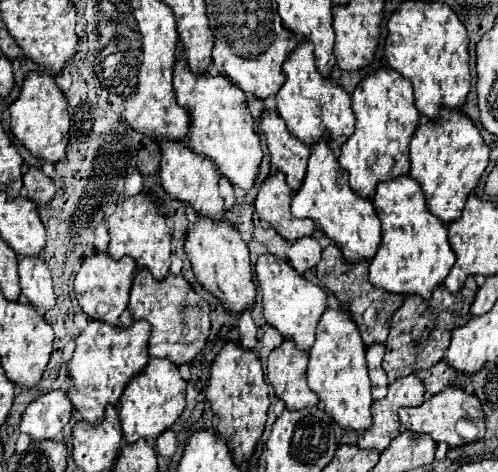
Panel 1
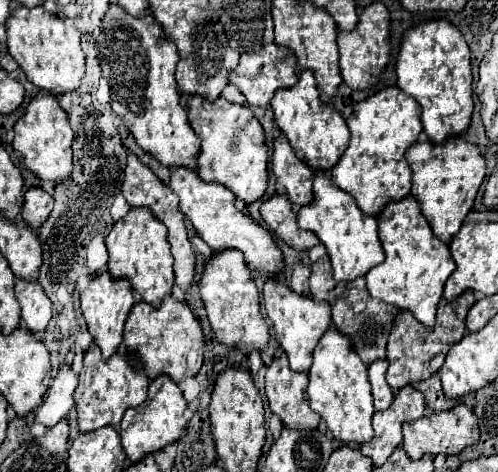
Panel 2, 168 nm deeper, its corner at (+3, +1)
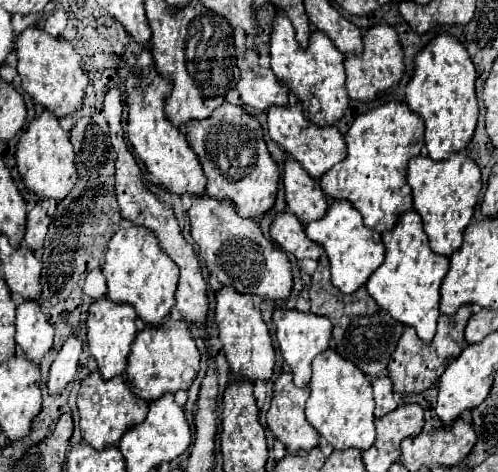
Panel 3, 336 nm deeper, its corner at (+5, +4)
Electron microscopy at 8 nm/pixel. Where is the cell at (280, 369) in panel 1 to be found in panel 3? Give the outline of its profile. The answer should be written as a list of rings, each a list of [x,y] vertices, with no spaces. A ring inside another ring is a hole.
[[[281,372],[273,386],[271,406],[267,410],[267,424],[275,438],[279,438],[287,450],[307,450],[319,444],[319,434],[305,418],[305,402],[309,386],[297,388],[291,372]]]

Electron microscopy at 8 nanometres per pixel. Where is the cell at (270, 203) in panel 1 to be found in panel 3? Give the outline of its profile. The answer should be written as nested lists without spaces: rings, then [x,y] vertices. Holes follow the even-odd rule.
[[[287,210],[275,214],[271,224],[271,240],[299,260],[301,258],[317,260],[321,256],[321,246],[305,236],[303,224]]]

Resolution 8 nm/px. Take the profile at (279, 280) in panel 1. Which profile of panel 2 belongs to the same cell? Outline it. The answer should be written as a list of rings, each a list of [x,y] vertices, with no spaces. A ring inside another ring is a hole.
[[[267,281],[263,295],[265,295],[267,317],[275,325],[277,341],[281,343],[283,351],[287,353],[291,369],[293,371],[309,371],[311,353],[331,323],[331,307],[327,303],[315,303],[311,297],[301,297],[277,281]]]

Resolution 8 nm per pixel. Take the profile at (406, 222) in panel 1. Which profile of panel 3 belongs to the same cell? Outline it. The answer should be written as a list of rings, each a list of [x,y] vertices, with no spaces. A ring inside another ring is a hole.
[[[407,210],[397,218],[397,224],[381,234],[383,244],[385,244],[385,260],[381,264],[379,270],[375,270],[365,288],[371,294],[371,298],[381,306],[387,308],[391,312],[391,316],[395,316],[395,320],[399,320],[401,324],[413,326],[417,330],[417,336],[421,336],[421,340],[429,342],[435,334],[435,326],[437,326],[437,316],[439,316],[439,286],[441,280],[445,278],[445,274],[449,272],[449,258],[435,254],[429,246],[427,234],[423,232],[423,220],[415,210]]]

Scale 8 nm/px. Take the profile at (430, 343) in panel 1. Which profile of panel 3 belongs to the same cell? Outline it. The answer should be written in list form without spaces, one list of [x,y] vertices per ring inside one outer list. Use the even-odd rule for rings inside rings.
[[[461,306],[451,316],[445,316],[445,314],[439,316],[437,332],[435,332],[431,342],[423,342],[417,336],[415,328],[407,326],[403,336],[399,338],[397,348],[391,354],[391,360],[389,360],[389,366],[387,366],[389,378],[393,382],[393,390],[399,392],[399,394],[411,394],[411,392],[423,392],[429,386],[433,386],[437,382],[437,378],[443,374],[443,368],[447,368],[447,364],[455,356],[459,356],[459,352],[463,350],[463,346],[465,346],[463,330],[465,330],[465,324],[467,324],[469,316],[471,316],[471,306]]]

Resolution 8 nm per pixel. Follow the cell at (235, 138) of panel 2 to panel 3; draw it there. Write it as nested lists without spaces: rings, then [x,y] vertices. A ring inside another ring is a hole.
[[[225,102],[207,120],[191,120],[187,124],[187,142],[199,156],[207,176],[207,196],[215,200],[233,200],[239,216],[243,218],[257,218],[273,206],[279,168],[267,150],[263,128],[255,116],[247,114],[241,106]]]

